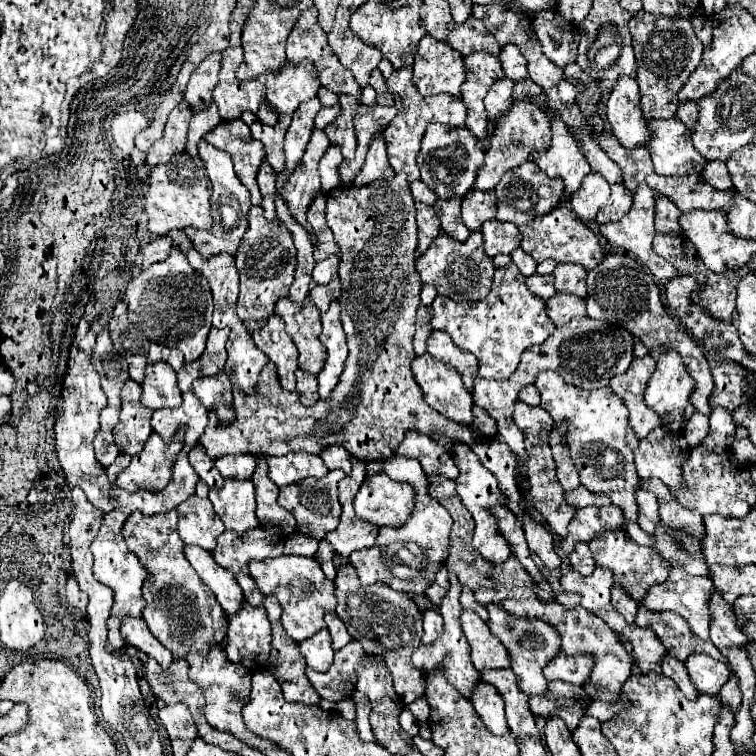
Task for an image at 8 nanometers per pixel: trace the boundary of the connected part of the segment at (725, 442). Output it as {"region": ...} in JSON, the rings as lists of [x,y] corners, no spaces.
{"region":[[[714,408],[710,414],[710,432],[700,446],[710,448],[710,452],[728,452],[734,442],[734,430],[732,412],[726,408]]]}

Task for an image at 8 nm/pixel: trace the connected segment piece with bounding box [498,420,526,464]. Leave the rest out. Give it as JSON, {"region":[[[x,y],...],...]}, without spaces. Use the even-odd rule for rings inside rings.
{"region":[[[498,420],[498,432],[500,432],[500,438],[512,448],[512,452],[516,452],[520,464],[526,456],[526,450],[524,450],[524,440],[522,440],[522,432],[516,428],[516,424],[512,420]]]}

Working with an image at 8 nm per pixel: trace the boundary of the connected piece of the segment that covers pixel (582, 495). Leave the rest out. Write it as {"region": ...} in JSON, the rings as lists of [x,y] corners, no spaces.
{"region":[[[578,486],[576,490],[570,490],[570,492],[566,492],[564,496],[566,496],[566,502],[568,502],[570,506],[574,506],[576,510],[578,510],[578,508],[586,508],[586,506],[590,506],[590,504],[594,504],[594,506],[606,506],[606,504],[610,504],[610,498],[608,498],[608,496],[588,492],[584,486]]]}

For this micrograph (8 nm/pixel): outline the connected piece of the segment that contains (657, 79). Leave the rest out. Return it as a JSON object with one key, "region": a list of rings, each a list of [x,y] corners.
{"region":[[[644,10],[636,12],[630,18],[628,30],[632,34],[632,46],[638,64],[636,80],[640,80],[642,116],[646,122],[658,118],[672,118],[678,108],[678,90],[682,88],[690,72],[700,64],[702,42],[694,36],[688,18],[674,18],[672,22],[666,16],[654,16]]]}

